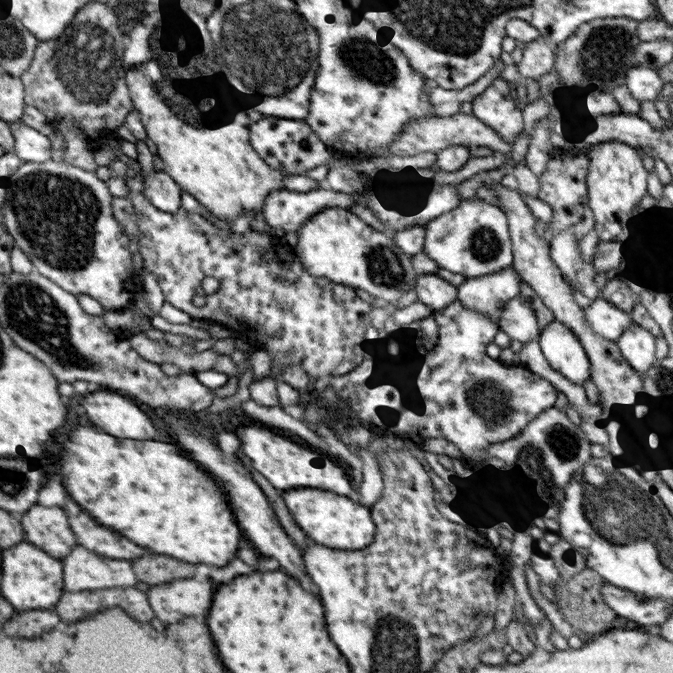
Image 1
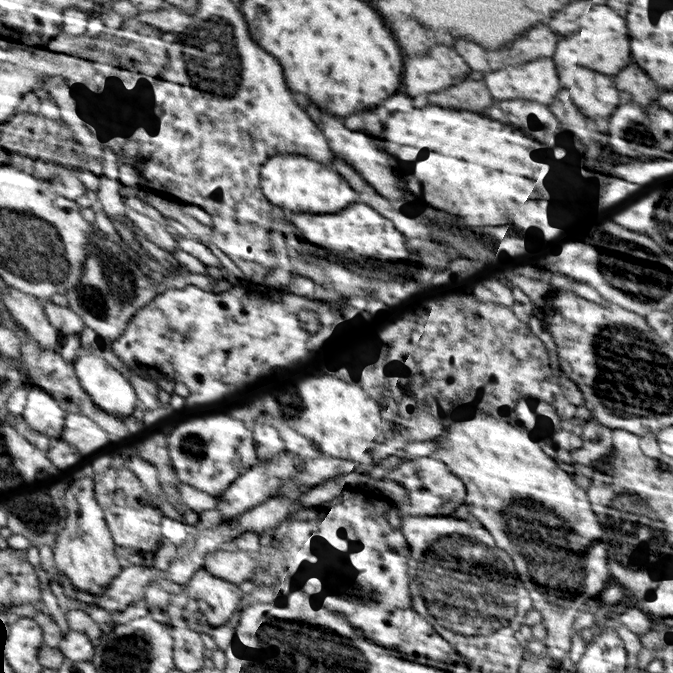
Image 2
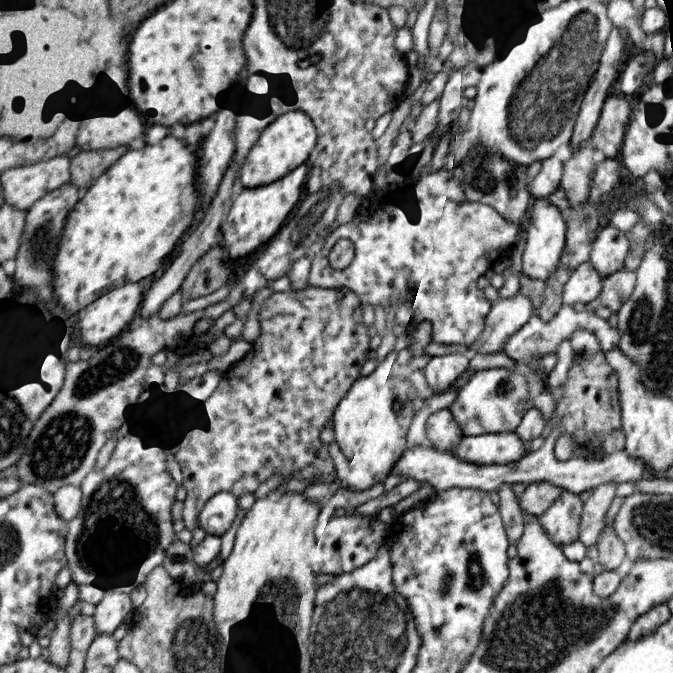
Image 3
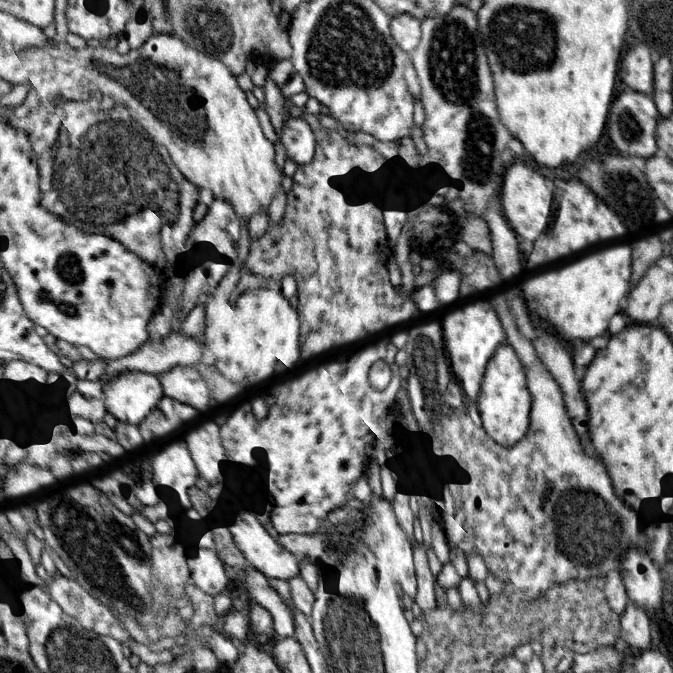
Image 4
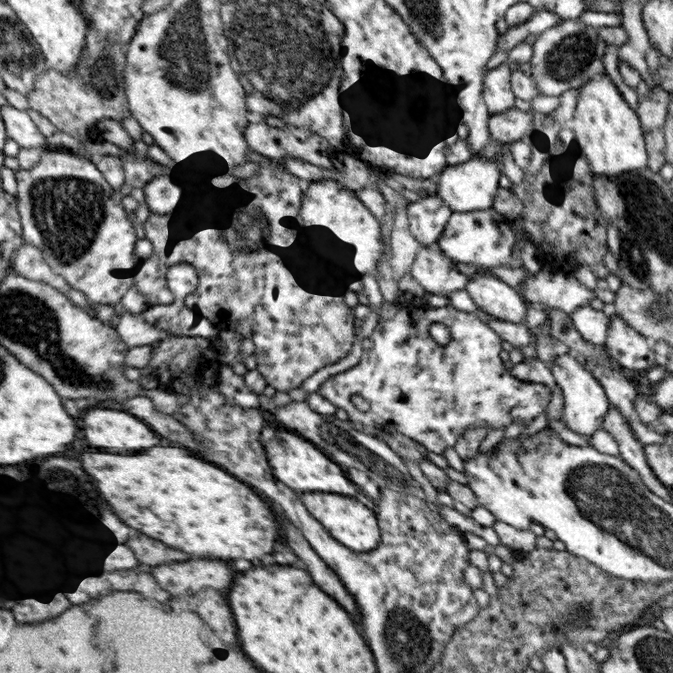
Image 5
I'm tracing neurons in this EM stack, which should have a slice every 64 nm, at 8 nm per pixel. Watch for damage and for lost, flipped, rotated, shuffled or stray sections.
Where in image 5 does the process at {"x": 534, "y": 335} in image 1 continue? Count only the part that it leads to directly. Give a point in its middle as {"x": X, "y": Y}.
{"x": 499, "y": 301}

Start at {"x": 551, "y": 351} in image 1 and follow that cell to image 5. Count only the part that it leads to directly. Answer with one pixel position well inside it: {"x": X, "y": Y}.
{"x": 586, "y": 404}

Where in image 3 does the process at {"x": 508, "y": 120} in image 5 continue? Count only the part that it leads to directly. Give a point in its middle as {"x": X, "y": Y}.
{"x": 537, "y": 499}

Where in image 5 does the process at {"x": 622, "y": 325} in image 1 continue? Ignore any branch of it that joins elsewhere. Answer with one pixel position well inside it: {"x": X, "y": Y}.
{"x": 593, "y": 325}

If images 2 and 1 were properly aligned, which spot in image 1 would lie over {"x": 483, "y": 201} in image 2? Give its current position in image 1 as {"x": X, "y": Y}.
{"x": 161, "y": 466}

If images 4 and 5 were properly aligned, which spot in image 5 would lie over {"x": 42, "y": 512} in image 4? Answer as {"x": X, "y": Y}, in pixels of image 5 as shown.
{"x": 648, "y": 173}

